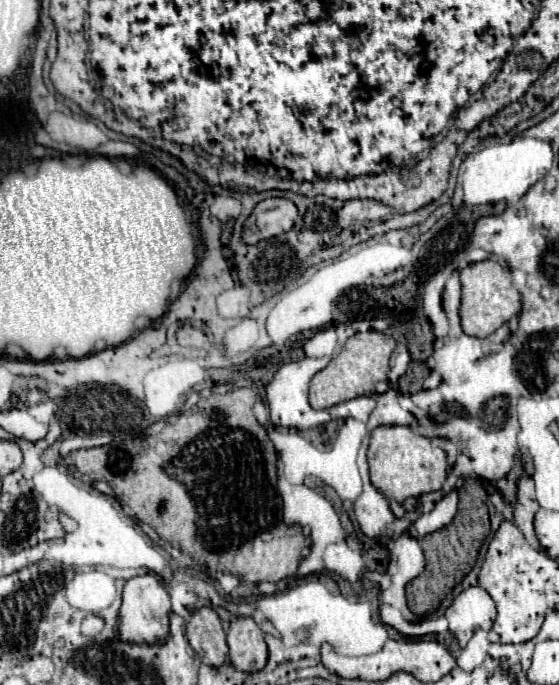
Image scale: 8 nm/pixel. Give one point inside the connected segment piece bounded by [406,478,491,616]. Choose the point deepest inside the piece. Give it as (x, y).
(450, 554)

